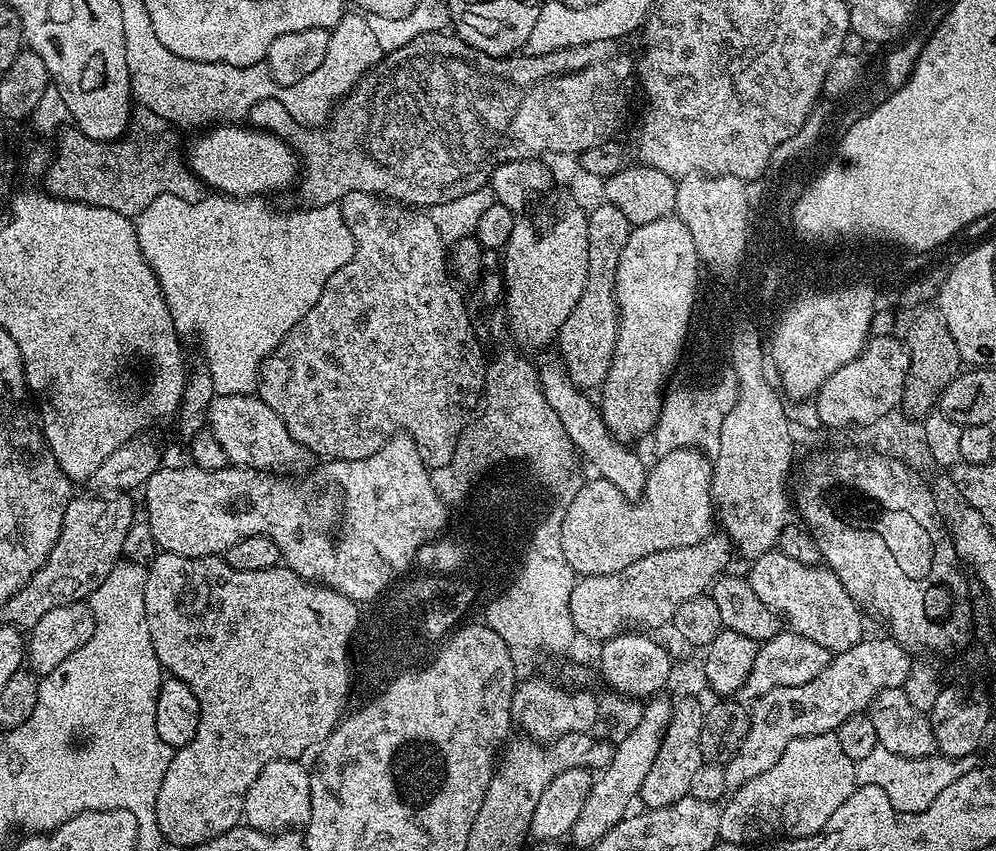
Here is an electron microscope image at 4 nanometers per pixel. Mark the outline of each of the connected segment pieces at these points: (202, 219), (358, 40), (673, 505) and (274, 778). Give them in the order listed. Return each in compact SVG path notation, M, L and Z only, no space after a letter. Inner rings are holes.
M162 194L150 202L135 217L136 237L140 243L142 254L148 265L152 267L152 273L158 278L160 289L164 292L164 301L172 315L172 321L176 327L176 335L181 338L197 336L200 339L200 348L204 351L204 360L208 363L208 376L212 379L213 393L225 396L226 394L242 394L243 396L255 393L258 388L260 364L267 358L268 353L284 341L284 336L302 319L307 312L318 302L330 274L334 270L342 270L350 258L354 258L356 243L350 234L350 226L340 213L339 203L327 204L321 208L304 208L300 212L292 212L289 216L279 216L276 212L267 212L260 198L246 196L230 196L227 194L208 194L203 200L195 204L186 202L174 194Z
M346 12L331 29L328 35L326 56L320 66L311 74L306 74L301 81L290 86L272 83L265 61L252 64L250 67L236 68L228 72L231 91L228 97L228 122L238 122L251 111L253 105L260 100L274 99L286 107L293 121L306 126L318 126L325 123L331 115L335 104L343 99L355 87L360 77L380 62L384 49L378 43L375 33L371 31L366 17L360 12ZM316 76L316 80L312 80Z
M695 447L674 450L659 457L655 461L657 464L652 464L647 473L643 499L639 502L628 500L618 487L606 480L585 482L562 518L562 549L574 572L581 577L614 574L656 551L694 546L706 539L714 528L712 470L711 467L704 467L707 461L709 457Z
M299 759L271 760L262 774L254 778L254 786L250 786L244 796L243 819L248 826L275 834L307 825L310 818L310 772L300 763Z

